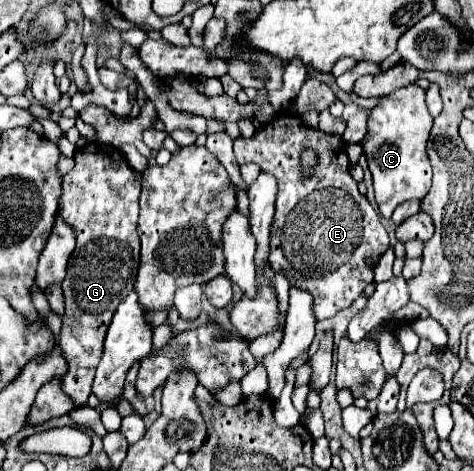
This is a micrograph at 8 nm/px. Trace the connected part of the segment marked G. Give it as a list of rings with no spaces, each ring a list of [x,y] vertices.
[[[93,141],[93,143],[87,143],[83,145],[81,149],[77,149],[75,153],[75,167],[63,177],[63,193],[61,193],[61,201],[59,201],[59,215],[69,223],[73,225],[75,229],[75,235],[77,235],[77,247],[69,259],[69,265],[67,265],[67,277],[63,281],[63,289],[65,289],[65,315],[63,315],[63,327],[61,327],[61,333],[59,333],[59,347],[61,347],[61,353],[67,361],[67,375],[63,377],[63,389],[65,393],[75,401],[77,407],[85,405],[87,403],[87,397],[91,393],[91,383],[93,383],[93,377],[95,377],[95,369],[101,361],[101,353],[103,353],[103,341],[105,341],[105,329],[109,329],[109,321],[113,317],[113,313],[117,311],[117,305],[121,303],[121,299],[125,295],[129,295],[133,291],[133,285],[135,285],[135,279],[137,279],[137,269],[139,269],[139,235],[137,235],[137,215],[139,215],[139,193],[141,193],[141,183],[143,183],[143,175],[137,173],[131,165],[127,165],[127,159],[123,157],[123,153],[111,145],[101,145],[99,141]]]

